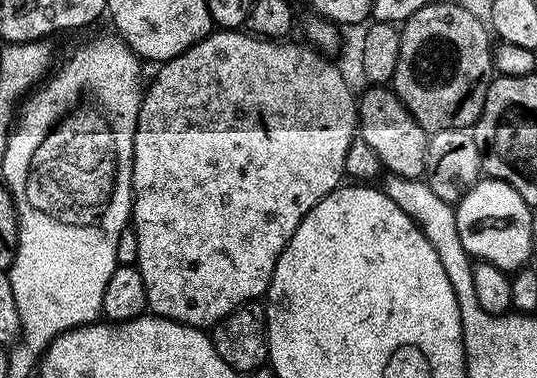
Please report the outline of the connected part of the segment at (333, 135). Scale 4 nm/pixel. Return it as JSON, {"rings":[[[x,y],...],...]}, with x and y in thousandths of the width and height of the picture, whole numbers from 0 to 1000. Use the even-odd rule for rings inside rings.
{"rings":[[[400,77],[391,93],[385,93],[367,119],[345,130],[330,151],[311,159],[294,180],[289,212],[272,222],[266,265],[259,280],[259,307],[255,310],[255,341],[248,362],[248,479],[244,481],[244,577],[242,598],[250,601],[255,616],[255,704],[263,722],[263,743],[270,743],[270,775],[274,778],[274,810],[291,833],[300,833],[307,844],[320,844],[331,854],[343,854],[354,865],[372,870],[391,870],[402,854],[410,854],[434,817],[453,812],[460,802],[471,802],[488,794],[497,775],[497,757],[505,749],[505,735],[512,720],[516,690],[531,659],[531,648],[546,627],[553,595],[561,595],[564,577],[590,542],[607,516],[622,505],[626,495],[641,481],[639,458],[648,450],[646,407],[652,399],[652,384],[665,365],[665,262],[657,249],[654,254],[654,230],[639,212],[639,198],[615,167],[607,143],[596,140],[577,119],[566,119],[562,111],[542,114],[544,108],[514,108],[510,103],[484,103],[480,93],[462,87],[453,77]]]}

